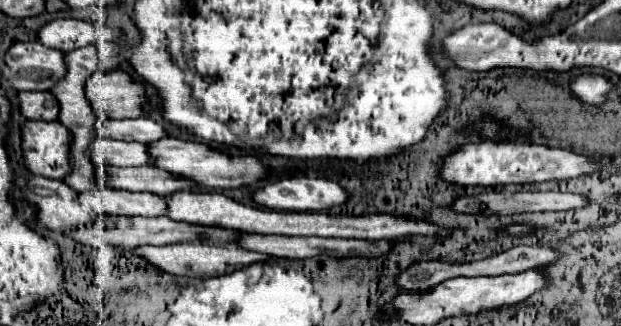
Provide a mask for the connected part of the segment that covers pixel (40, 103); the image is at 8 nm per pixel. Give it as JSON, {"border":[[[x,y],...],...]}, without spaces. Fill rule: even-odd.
{"border":[[[19,92],[19,102],[29,120],[57,120],[57,102],[51,92]]]}

